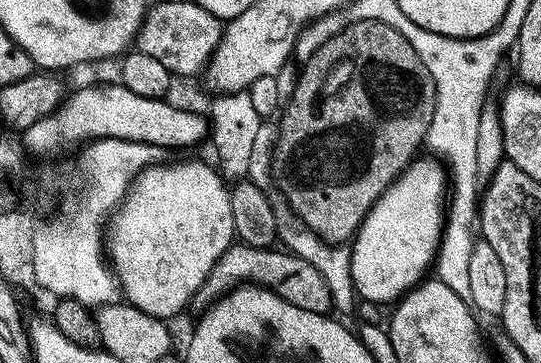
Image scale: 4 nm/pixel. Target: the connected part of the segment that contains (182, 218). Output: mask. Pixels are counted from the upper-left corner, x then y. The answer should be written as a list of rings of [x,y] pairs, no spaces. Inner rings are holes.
[[[199,161],[165,168],[150,168],[136,178],[110,226],[109,257],[126,300],[150,317],[171,323],[194,297],[200,296],[215,264],[231,250],[237,238],[233,227],[231,189],[215,169],[213,171]]]

